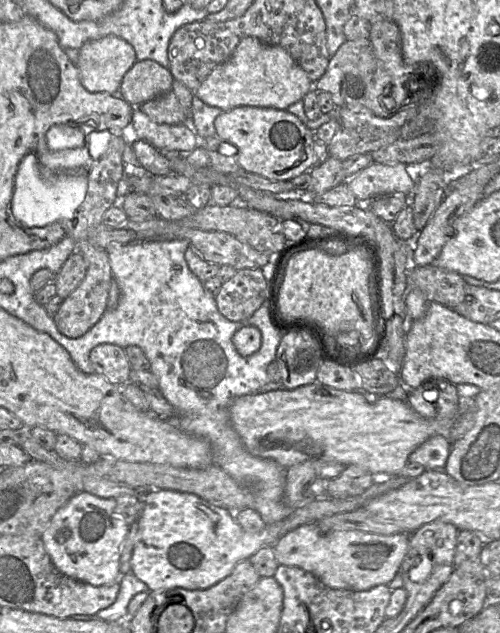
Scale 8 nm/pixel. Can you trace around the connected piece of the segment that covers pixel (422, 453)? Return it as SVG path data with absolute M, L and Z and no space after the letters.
M436 435L417 447L407 459L408 463L417 463L427 470L442 471L449 455L449 441Z

